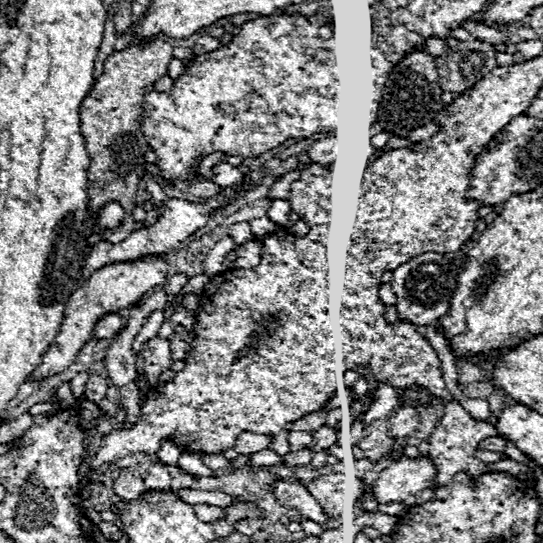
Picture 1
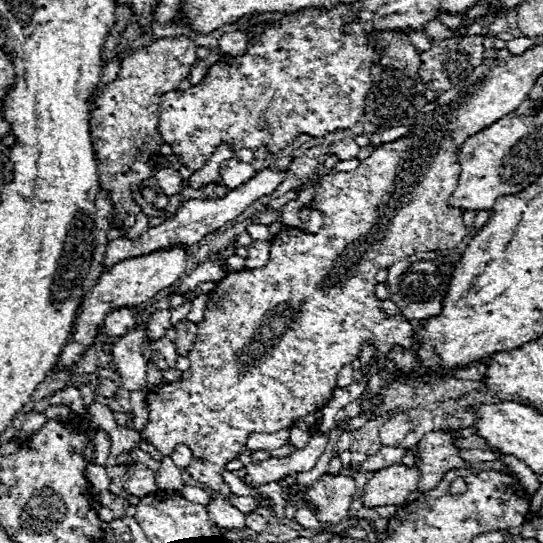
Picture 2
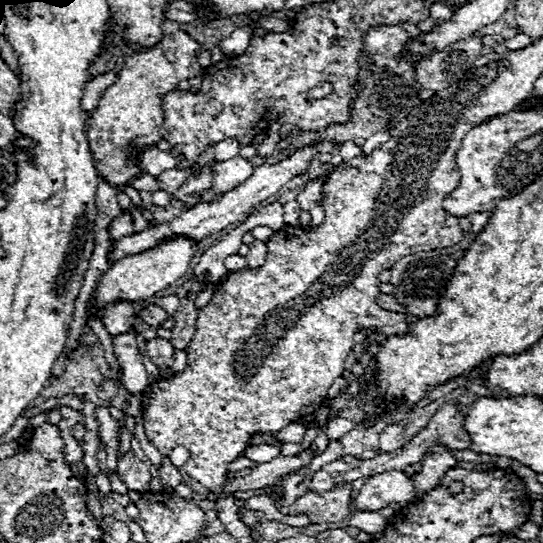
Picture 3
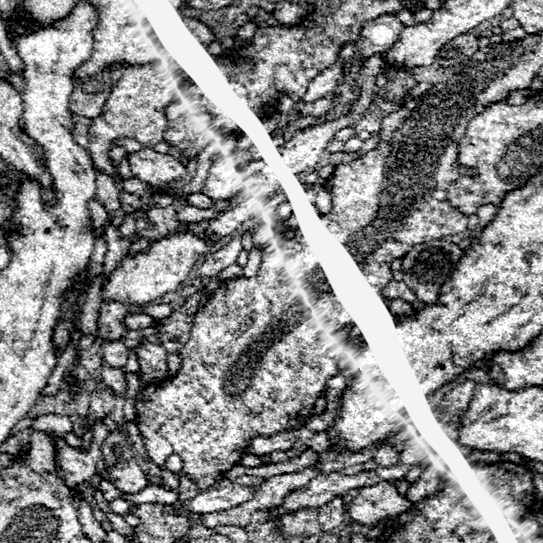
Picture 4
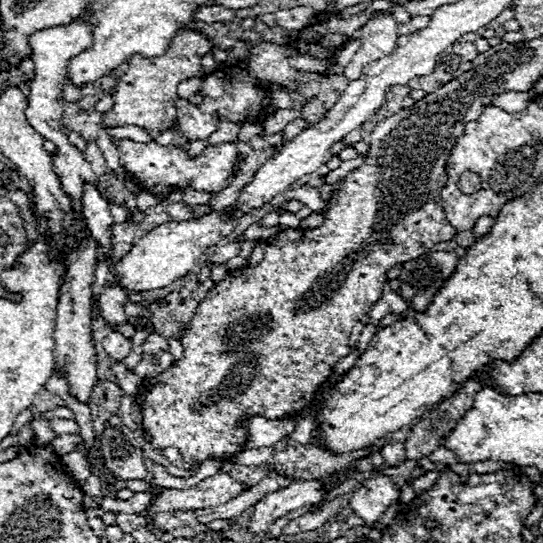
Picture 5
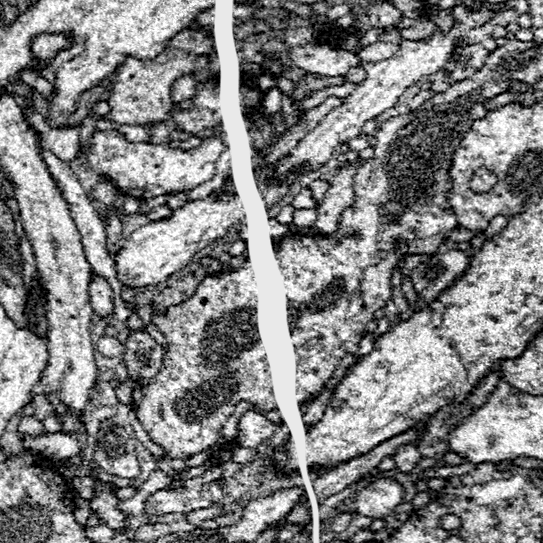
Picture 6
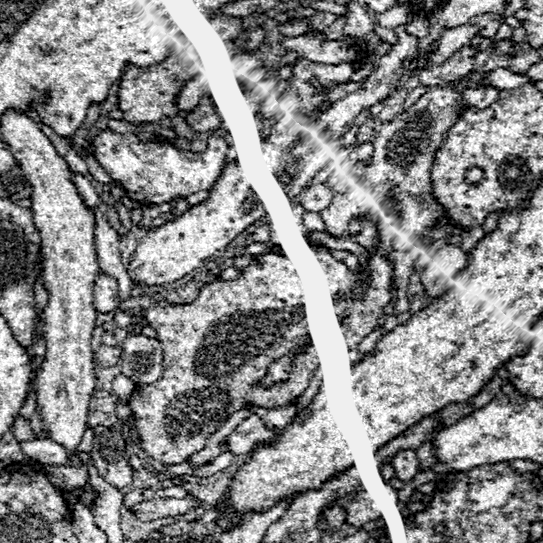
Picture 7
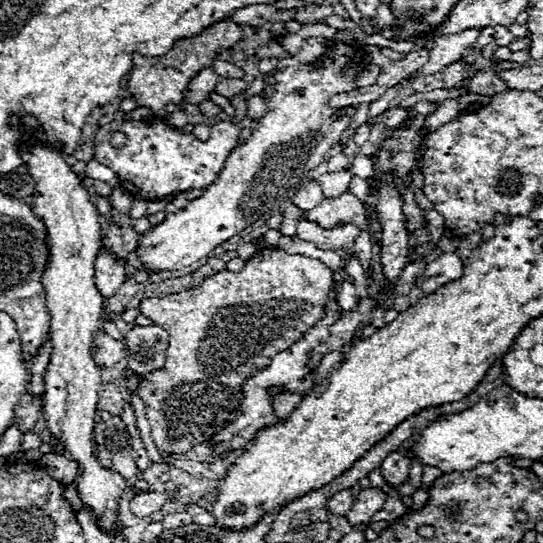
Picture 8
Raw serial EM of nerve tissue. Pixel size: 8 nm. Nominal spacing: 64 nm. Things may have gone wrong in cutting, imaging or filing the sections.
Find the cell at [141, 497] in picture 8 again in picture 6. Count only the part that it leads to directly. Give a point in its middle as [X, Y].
[170, 500]

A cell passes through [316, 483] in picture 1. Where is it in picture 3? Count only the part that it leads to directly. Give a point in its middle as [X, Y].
[333, 507]

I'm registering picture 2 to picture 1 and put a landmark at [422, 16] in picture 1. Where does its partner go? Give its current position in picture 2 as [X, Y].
[408, 16]

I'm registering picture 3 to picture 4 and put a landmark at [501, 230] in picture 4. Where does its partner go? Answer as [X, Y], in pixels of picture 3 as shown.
[494, 240]

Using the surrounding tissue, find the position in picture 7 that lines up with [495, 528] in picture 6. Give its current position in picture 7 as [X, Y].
[479, 533]

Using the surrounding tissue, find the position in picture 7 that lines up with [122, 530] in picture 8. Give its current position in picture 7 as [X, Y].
[115, 538]

